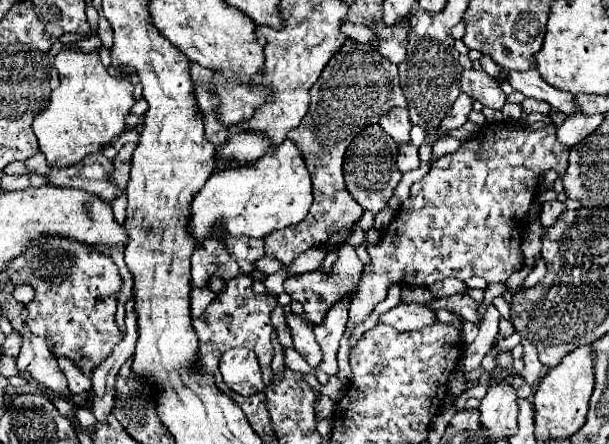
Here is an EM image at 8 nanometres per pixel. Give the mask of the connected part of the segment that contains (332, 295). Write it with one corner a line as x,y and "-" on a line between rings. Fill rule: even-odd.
343,244
339,250
339,260
333,264
333,270
329,276
325,276
321,270
313,270
313,272
305,272
305,274
295,274
289,276
285,280
285,292
293,298
299,300
305,308
307,318
311,320
311,324
319,324
323,320
323,314
331,308
331,302
337,302
339,298
343,298
343,294
351,294
355,292
355,286
359,282
359,276
363,272
363,264
355,254
355,248
351,244

